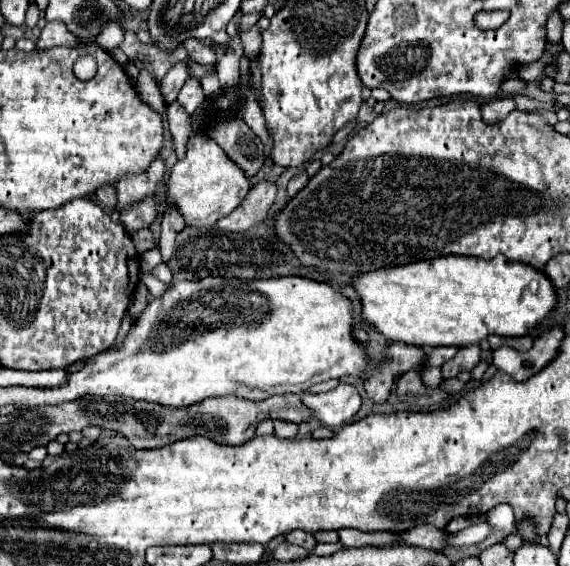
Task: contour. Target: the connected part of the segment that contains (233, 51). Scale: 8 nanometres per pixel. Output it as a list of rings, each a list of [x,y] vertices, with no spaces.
[[[232,19],[227,26],[227,33],[231,35],[227,53],[219,59],[217,67],[217,75],[221,81],[221,87],[235,87],[239,81],[239,61],[243,57],[243,43],[239,37],[239,27]]]

